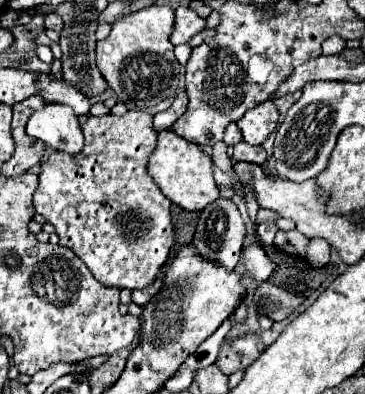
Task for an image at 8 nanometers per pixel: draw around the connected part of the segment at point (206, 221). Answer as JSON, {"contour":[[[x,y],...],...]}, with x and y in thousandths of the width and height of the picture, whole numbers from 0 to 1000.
{"contour":[[[597,500],[586,515],[575,515],[553,541],[548,541],[548,561],[537,571],[537,591],[532,591],[532,612],[526,622],[542,632],[542,642],[564,657],[581,657],[603,673],[614,673],[619,683],[641,683],[658,642],[663,642],[663,617],[674,602],[674,576],[668,561],[658,551],[652,525],[641,520],[636,505],[608,505]]]}

